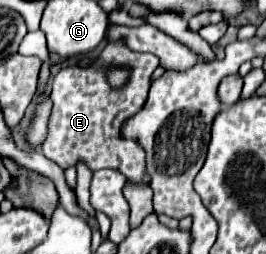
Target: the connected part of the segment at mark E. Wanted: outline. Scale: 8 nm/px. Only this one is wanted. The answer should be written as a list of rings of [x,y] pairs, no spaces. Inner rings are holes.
[[[110,43],[104,47],[98,61],[100,63],[94,67],[66,65],[52,77],[50,97],[54,101],[54,111],[42,153],[62,171],[84,163],[92,173],[100,169],[116,169],[128,177],[130,183],[148,185],[148,173],[144,171],[144,149],[134,139],[122,137],[122,125],[130,119],[130,115],[136,115],[136,111],[144,107],[152,73],[159,66],[159,59],[146,53],[134,53],[122,43]],[[110,63],[128,63],[132,67],[130,81],[122,89],[112,89],[106,81],[104,65]]]

